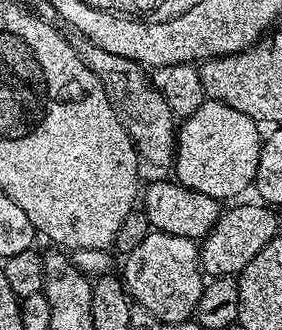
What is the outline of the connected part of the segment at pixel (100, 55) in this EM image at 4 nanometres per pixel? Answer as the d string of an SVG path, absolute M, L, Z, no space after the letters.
M61 23L59 30L63 41L67 41L67 45L71 45L71 49L79 53L83 65L87 65L87 69L91 69L91 73L99 77L115 113L121 118L121 123L133 139L138 156L144 162L146 159L153 167L165 167L168 163L170 166L175 159L178 128L175 126L175 118L167 101L151 82L150 76L141 64L127 57L118 57L115 53L95 45L93 41L87 41L87 37L83 37L83 33L79 33L79 29L71 25Z

